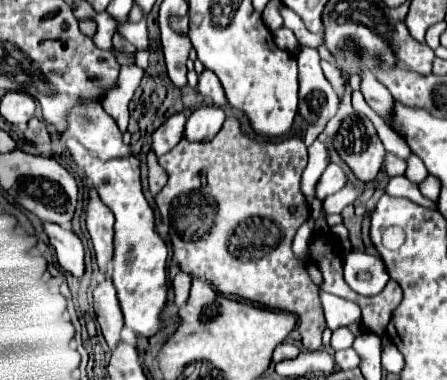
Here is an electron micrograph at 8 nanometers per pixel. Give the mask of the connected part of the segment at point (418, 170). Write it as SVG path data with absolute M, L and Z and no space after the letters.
M411 156L409 160L407 160L407 172L405 172L405 176L411 180L411 182L415 182L415 184L419 184L419 182L423 182L425 178L427 178L427 170L425 170L425 164L421 162L421 158L417 158L417 156Z

